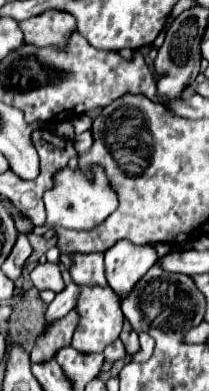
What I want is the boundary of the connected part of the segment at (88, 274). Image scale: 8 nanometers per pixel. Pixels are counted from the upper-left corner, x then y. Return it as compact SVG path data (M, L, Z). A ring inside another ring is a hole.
M74 254L74 266L70 268L72 280L78 284L86 284L92 288L92 284L104 284L108 286L106 280L104 254Z

